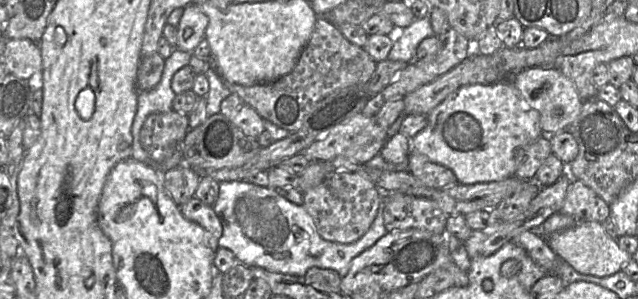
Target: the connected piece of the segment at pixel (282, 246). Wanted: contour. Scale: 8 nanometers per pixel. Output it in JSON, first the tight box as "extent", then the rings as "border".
{"extent":[213,181,388,277],"border":[[[245,181],[221,182],[218,198],[213,205],[213,209],[223,225],[219,247],[231,250],[237,262],[247,267],[261,267],[270,272],[297,277],[304,277],[307,270],[311,268],[334,270],[341,277],[345,276],[351,261],[388,233],[384,226],[384,207],[384,199],[381,195],[377,214],[367,232],[353,243],[341,244],[324,240],[317,232],[312,217],[303,205],[290,202],[269,187],[262,187]]]}

